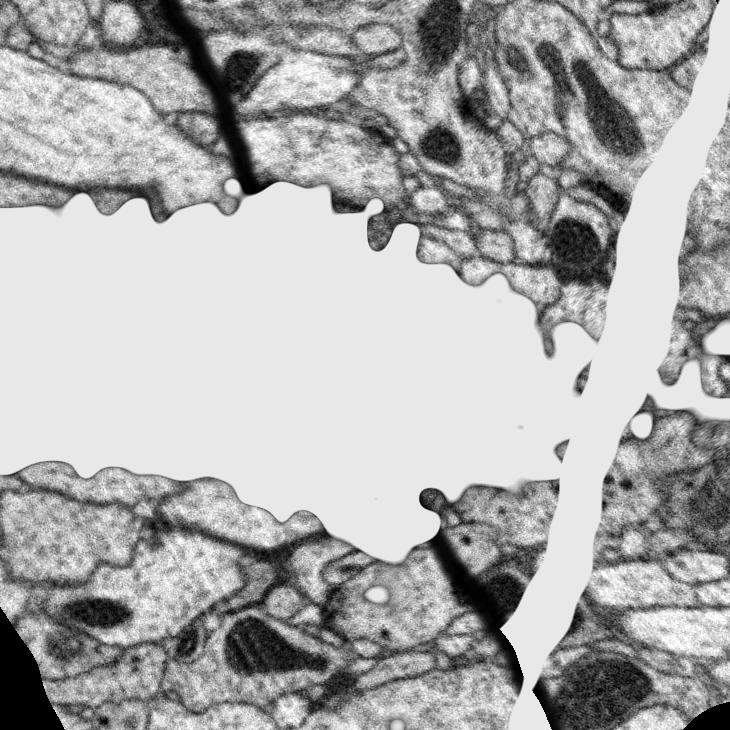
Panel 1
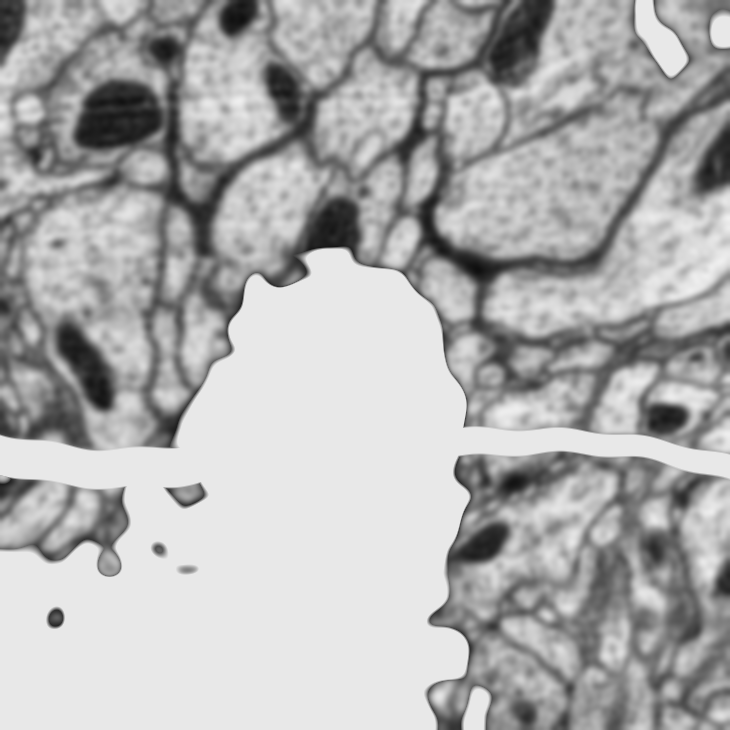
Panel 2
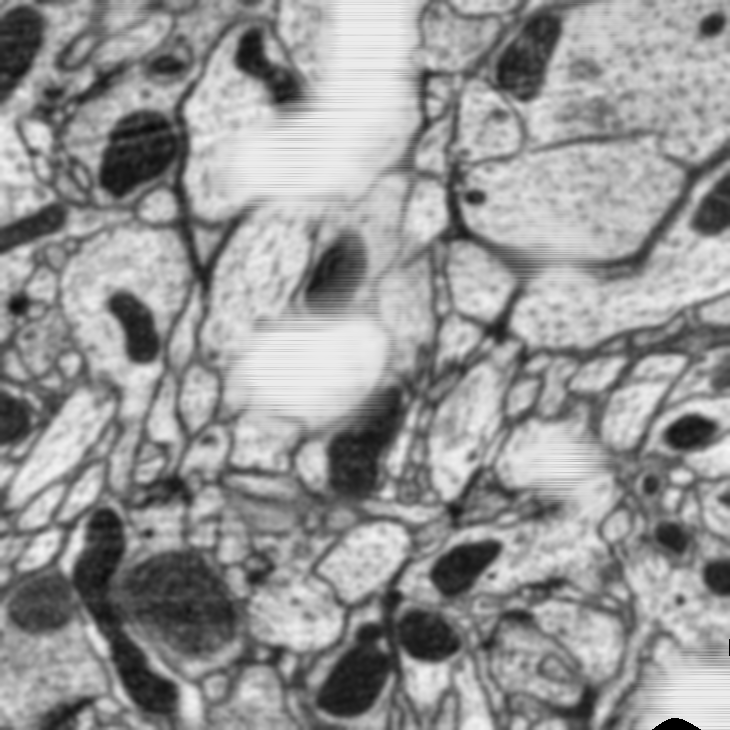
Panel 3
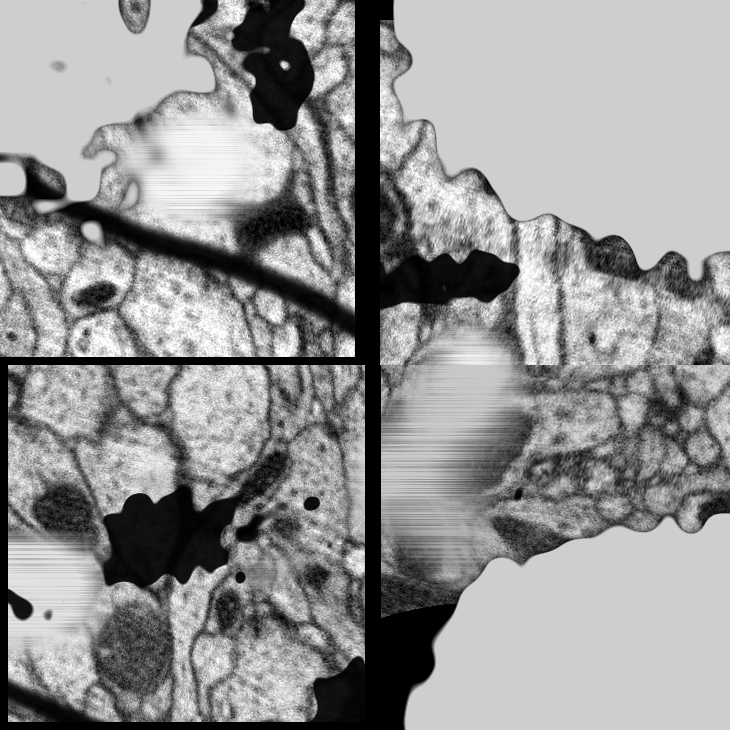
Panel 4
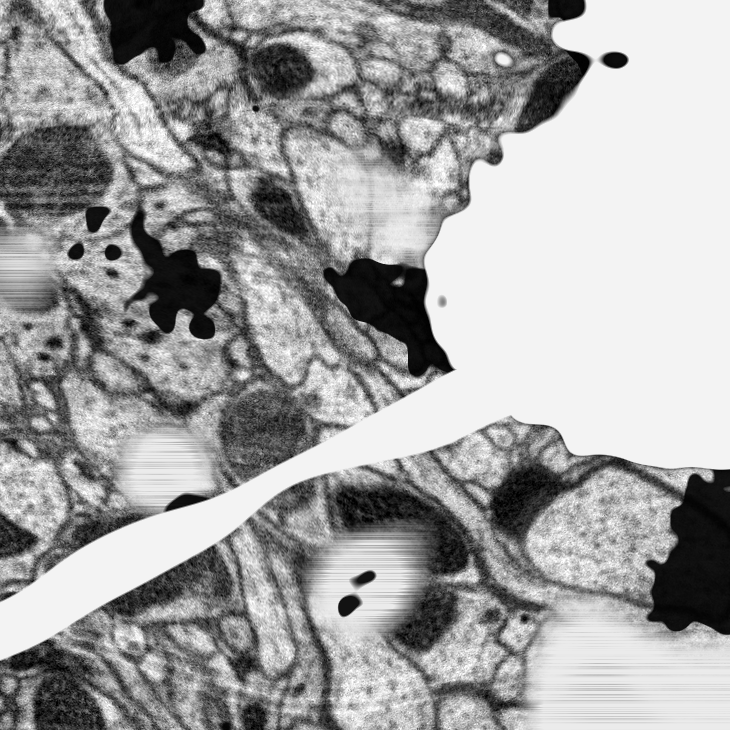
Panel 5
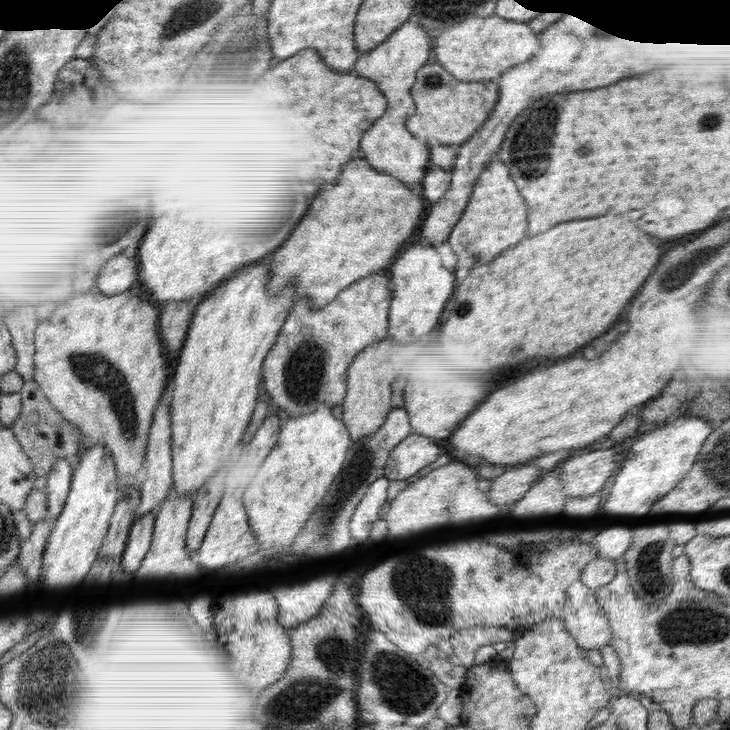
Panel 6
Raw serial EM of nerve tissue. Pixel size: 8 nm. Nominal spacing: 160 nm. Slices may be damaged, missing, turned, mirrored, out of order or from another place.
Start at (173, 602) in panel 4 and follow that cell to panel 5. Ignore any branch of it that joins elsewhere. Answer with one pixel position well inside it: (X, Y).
(276, 647)

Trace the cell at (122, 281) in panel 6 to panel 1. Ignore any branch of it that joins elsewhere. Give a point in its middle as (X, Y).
(281, 599)

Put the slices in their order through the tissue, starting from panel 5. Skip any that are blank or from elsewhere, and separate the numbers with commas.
5, 4, 1, 2, 3, 6

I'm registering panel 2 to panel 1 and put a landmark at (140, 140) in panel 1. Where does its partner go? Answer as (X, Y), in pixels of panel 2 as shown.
(638, 283)

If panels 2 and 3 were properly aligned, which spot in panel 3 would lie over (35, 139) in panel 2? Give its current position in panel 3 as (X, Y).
(63, 180)

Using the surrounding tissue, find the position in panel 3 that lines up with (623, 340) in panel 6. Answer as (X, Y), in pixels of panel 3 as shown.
(648, 277)

